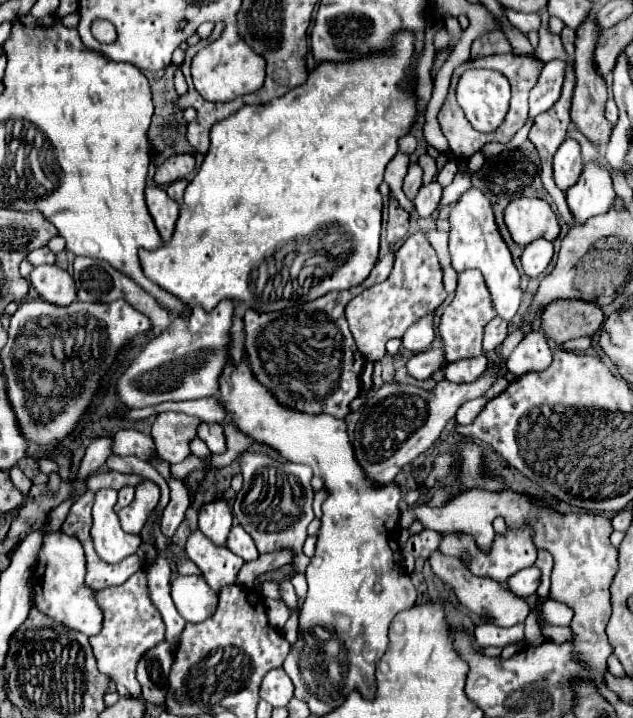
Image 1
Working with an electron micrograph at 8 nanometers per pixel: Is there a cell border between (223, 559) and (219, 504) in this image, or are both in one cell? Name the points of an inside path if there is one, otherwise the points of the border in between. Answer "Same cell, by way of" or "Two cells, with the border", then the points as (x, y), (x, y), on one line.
Two cells, with the border (198, 530), (201, 530), (211, 541), (213, 541), (213, 543), (216, 543), (220, 546), (226, 546)

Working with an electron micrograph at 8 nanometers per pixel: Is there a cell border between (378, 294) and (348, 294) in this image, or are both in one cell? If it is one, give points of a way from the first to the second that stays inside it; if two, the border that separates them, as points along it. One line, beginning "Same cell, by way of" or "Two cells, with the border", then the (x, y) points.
Two cells, with the border (367, 361), (354, 342), (345, 309), (365, 289), (377, 283), (382, 283), (389, 278), (396, 259), (395, 250)

